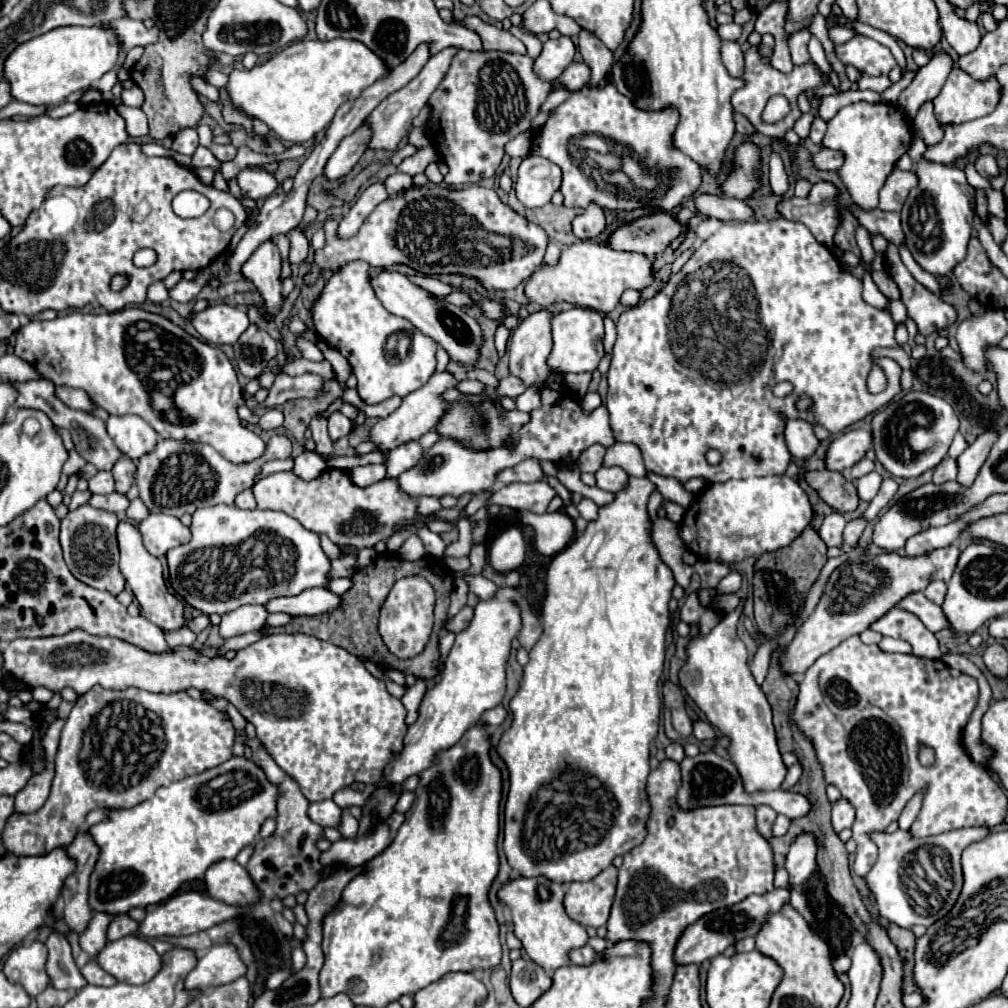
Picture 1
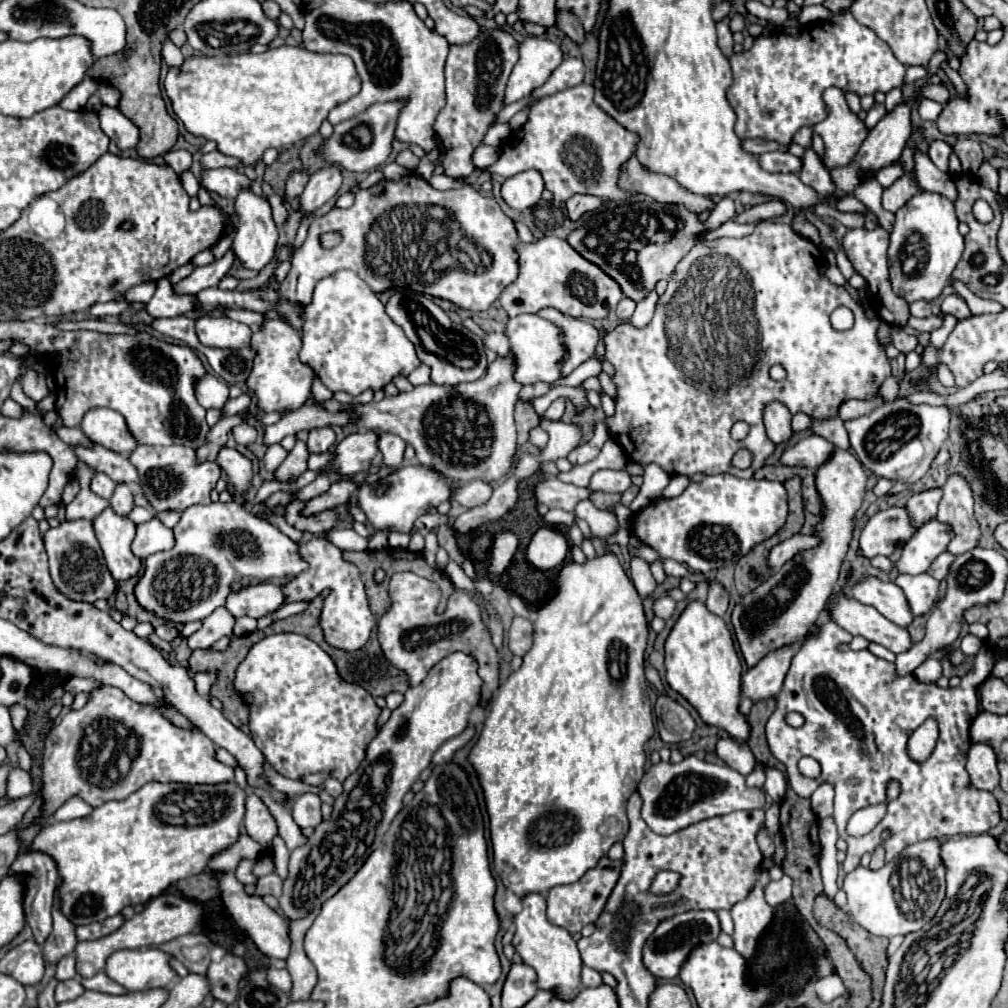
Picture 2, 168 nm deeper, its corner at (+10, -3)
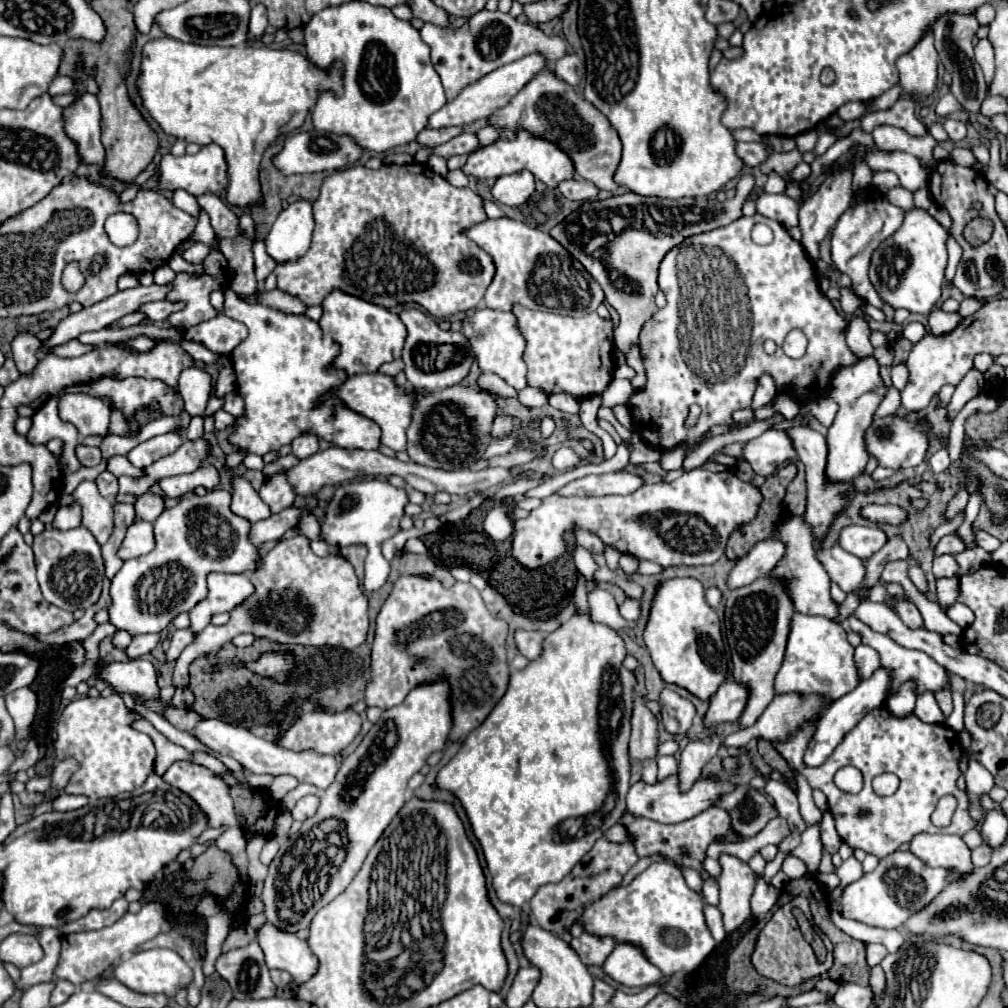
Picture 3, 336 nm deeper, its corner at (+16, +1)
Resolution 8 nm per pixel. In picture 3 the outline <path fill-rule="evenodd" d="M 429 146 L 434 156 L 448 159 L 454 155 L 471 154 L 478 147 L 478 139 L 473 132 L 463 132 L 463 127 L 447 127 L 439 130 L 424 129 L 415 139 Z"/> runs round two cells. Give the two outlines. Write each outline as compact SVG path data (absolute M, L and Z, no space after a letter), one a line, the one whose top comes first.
M447 127L439 130L424 129L419 132L415 140L418 143L428 145L429 149L431 149L434 146L448 142L448 140L458 136L458 134L463 134L463 127Z
M463 132L463 134L458 134L454 136L448 142L444 144L439 144L439 146L434 146L434 148L429 149L434 156L439 156L440 158L448 159L454 155L471 154L478 147L478 139L473 132Z

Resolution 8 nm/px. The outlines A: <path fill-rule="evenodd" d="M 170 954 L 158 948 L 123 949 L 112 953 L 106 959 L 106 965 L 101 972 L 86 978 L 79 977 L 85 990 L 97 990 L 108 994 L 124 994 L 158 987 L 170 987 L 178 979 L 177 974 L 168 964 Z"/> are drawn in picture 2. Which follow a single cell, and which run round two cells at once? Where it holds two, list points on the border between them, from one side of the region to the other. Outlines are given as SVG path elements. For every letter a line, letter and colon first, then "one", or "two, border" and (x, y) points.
A: two, border (102, 971), (117, 981), (127, 991)

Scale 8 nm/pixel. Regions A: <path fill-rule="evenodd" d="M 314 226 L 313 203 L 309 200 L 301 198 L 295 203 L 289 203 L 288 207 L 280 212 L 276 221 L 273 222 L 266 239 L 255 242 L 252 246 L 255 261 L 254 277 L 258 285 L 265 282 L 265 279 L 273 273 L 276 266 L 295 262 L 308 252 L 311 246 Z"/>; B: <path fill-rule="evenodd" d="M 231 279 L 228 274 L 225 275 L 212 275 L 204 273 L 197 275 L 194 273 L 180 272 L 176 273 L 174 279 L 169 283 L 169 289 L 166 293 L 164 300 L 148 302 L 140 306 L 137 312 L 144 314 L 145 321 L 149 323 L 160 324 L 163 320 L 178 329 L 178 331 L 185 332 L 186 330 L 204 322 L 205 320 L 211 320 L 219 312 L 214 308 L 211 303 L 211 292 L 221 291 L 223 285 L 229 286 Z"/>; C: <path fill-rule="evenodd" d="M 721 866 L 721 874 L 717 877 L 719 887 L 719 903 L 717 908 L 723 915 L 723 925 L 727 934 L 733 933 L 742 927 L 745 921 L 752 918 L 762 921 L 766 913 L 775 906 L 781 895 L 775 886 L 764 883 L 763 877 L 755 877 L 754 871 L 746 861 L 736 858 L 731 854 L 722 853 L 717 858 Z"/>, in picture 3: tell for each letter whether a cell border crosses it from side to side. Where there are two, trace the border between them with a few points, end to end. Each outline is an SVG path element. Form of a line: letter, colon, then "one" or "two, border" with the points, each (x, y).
A: two, border (264, 241), (267, 255), (277, 265)
B: two, border (164, 300), (180, 302), (183, 305), (166, 318)
C: two, border (756, 878), (749, 902), (751, 917)

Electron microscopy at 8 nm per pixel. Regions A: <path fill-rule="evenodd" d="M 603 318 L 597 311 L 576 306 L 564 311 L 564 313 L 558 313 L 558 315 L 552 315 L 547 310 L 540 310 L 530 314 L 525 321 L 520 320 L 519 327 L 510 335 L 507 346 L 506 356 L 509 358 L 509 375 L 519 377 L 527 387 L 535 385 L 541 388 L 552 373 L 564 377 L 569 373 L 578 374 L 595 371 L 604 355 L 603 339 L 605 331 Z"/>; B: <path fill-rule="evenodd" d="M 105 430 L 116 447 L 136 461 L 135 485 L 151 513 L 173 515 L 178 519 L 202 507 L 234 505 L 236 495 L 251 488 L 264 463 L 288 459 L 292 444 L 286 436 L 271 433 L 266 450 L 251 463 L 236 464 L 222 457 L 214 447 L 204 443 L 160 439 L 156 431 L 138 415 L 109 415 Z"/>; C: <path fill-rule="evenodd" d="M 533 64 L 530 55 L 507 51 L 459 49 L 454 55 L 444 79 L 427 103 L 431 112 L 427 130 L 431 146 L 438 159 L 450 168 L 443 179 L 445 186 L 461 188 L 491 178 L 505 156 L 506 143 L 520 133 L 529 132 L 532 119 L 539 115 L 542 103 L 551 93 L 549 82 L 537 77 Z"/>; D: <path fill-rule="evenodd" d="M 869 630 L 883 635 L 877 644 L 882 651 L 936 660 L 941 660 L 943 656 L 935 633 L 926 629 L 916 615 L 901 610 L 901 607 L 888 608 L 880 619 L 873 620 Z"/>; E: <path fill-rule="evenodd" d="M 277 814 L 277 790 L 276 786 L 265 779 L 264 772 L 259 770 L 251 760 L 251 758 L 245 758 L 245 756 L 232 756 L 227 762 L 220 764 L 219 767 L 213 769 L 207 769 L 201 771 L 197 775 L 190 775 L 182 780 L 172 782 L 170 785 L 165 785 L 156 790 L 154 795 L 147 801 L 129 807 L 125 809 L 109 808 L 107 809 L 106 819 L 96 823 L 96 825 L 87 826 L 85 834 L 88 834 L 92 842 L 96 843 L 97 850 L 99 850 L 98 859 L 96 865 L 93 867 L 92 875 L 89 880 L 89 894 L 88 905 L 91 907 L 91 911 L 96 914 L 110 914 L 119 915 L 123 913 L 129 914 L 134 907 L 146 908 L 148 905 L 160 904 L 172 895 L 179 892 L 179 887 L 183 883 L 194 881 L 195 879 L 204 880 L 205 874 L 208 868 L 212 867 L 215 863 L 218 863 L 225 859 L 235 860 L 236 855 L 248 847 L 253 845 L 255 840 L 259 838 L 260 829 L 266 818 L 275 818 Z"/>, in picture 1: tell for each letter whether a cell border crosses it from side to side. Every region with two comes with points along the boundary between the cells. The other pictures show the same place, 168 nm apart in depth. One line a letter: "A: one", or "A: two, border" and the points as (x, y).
A: two, border (553, 315), (548, 321), (552, 343), (546, 360), (547, 367), (552, 372)
B: two, border (160, 439), (148, 452), (136, 461)
C: one
D: two, border (883, 636), (902, 638), (911, 647), (913, 653)
E: one

